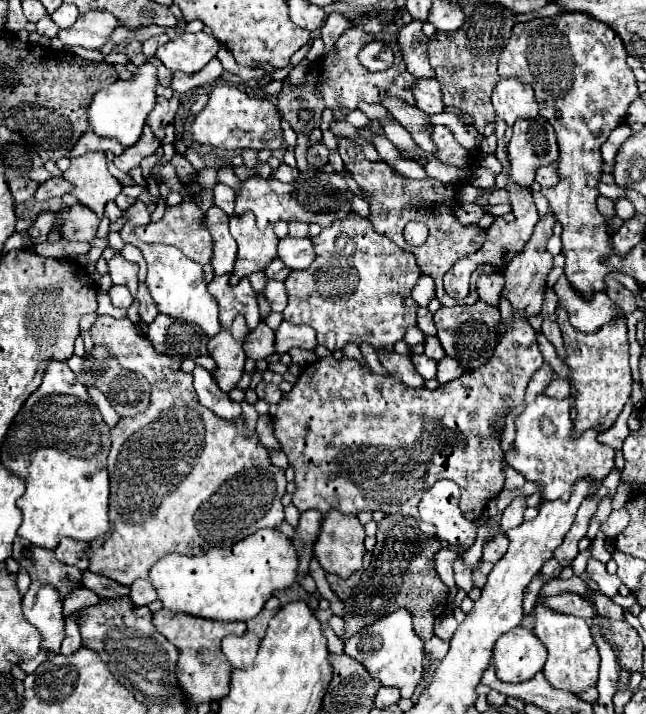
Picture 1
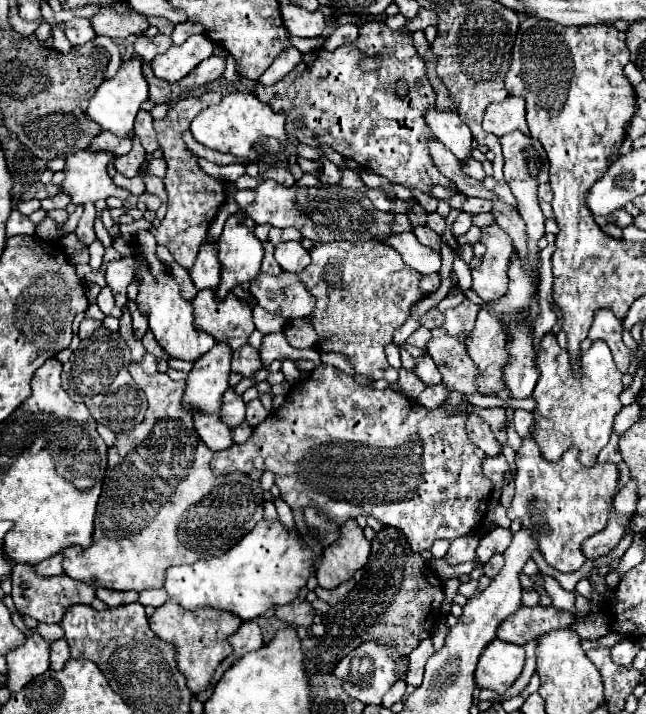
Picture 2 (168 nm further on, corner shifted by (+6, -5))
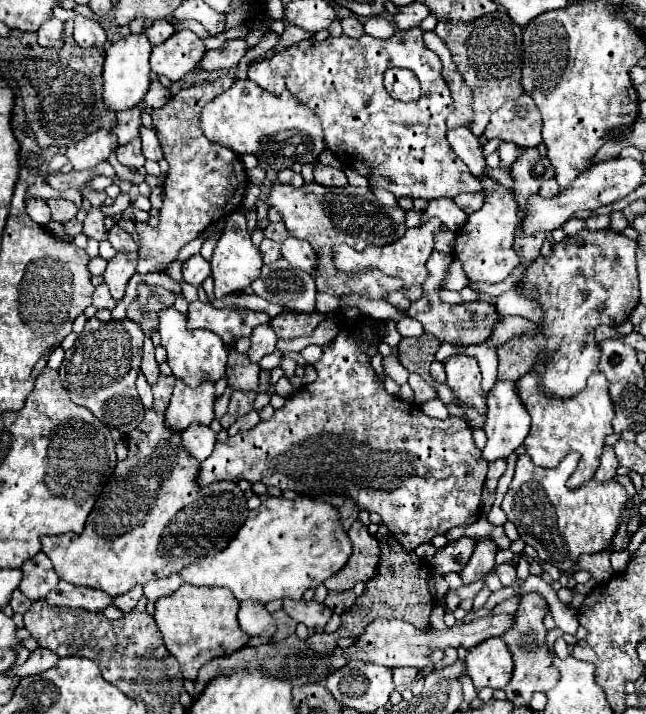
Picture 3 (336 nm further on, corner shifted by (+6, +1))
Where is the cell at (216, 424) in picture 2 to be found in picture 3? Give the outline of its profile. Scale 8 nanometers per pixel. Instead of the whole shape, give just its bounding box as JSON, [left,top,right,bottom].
[182,424,216,462]

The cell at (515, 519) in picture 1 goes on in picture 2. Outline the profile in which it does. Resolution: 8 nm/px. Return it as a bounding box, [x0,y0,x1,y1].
[476,526,512,564]

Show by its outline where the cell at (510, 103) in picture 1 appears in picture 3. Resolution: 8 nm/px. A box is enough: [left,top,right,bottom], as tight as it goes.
[484,94,542,146]

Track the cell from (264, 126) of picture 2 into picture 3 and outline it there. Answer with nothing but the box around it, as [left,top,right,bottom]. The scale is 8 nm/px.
[200,80,326,186]

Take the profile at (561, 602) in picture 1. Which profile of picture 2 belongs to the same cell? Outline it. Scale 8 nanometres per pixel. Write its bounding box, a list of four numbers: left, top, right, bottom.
[498,606,574,646]

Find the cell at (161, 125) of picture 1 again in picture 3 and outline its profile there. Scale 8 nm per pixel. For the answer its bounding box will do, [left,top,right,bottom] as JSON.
[140,126,162,160]

